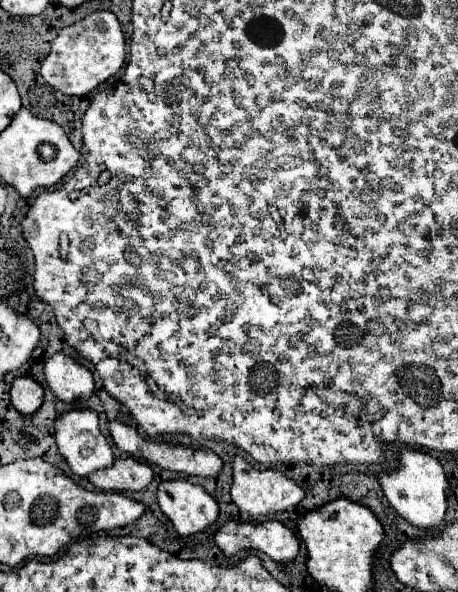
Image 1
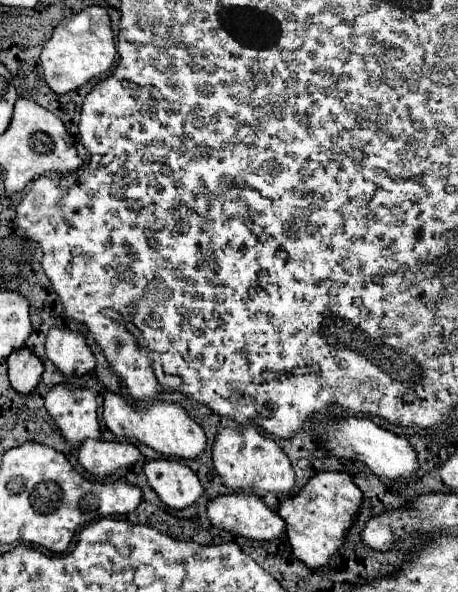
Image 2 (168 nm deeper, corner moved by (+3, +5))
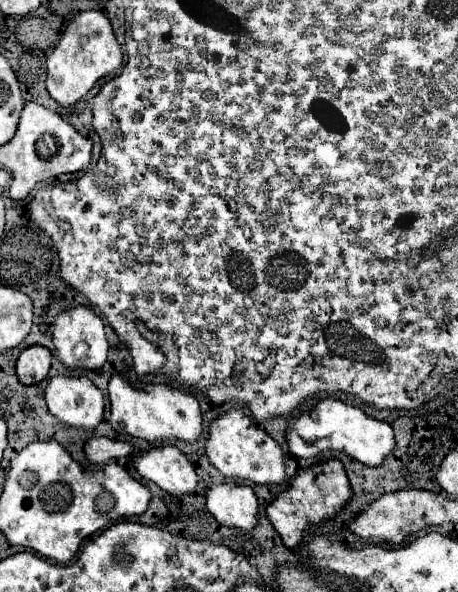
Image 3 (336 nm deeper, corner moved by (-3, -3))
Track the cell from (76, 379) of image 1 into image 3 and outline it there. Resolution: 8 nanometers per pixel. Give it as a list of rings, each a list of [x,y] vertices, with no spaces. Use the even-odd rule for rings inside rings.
[[[83,305],[69,307],[57,317],[53,331],[53,345],[57,351],[57,359],[67,369],[91,369],[91,371],[99,371],[103,367],[109,347],[103,331],[103,321],[89,307]]]

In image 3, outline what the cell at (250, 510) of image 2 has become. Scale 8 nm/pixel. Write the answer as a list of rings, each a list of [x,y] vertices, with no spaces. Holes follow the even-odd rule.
[[[215,485],[207,489],[209,513],[227,527],[241,531],[253,531],[257,527],[257,495],[245,485]]]

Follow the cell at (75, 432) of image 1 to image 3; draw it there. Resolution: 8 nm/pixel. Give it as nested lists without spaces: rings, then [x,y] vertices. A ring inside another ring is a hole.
[[[51,377],[45,399],[49,411],[71,427],[93,431],[103,421],[103,393],[87,377]]]

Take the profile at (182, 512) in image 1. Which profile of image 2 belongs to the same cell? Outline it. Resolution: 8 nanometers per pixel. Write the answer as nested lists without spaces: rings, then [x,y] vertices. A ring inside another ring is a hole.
[[[153,459],[143,465],[143,473],[153,491],[171,509],[185,509],[203,495],[197,475],[181,461]]]

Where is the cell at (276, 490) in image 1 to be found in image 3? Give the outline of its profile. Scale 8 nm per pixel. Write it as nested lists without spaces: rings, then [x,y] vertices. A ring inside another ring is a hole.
[[[231,409],[209,423],[207,457],[221,475],[235,481],[251,481],[255,485],[279,485],[291,477],[285,471],[285,457],[275,439],[271,439],[243,409]]]

